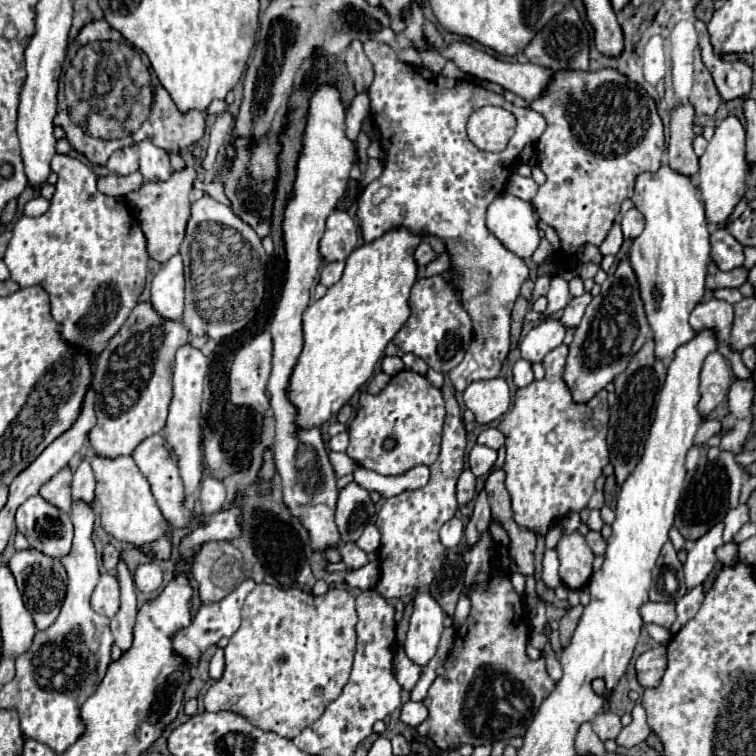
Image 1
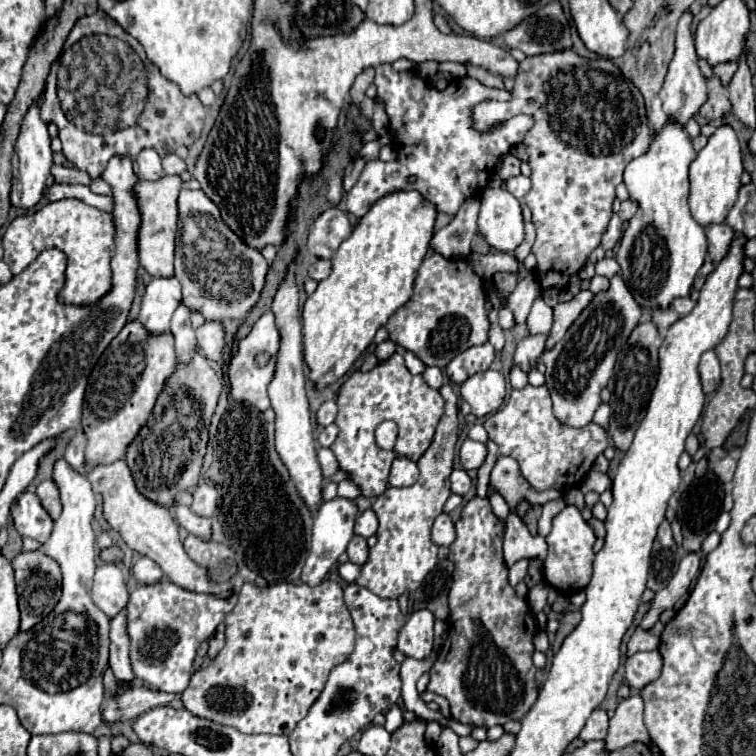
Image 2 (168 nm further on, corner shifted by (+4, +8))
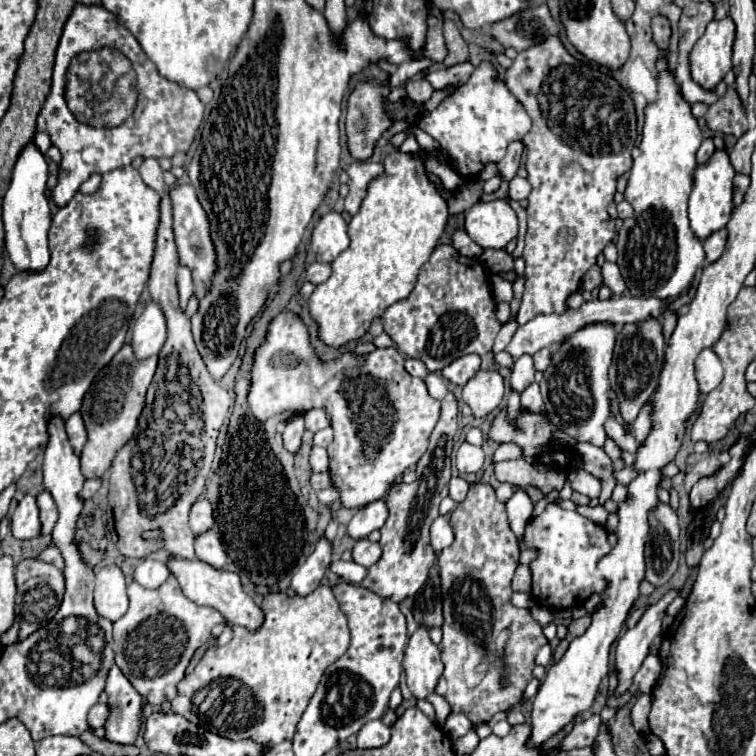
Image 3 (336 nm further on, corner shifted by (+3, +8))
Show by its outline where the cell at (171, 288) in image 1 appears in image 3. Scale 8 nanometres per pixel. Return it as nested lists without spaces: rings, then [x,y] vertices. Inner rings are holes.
[[[149,303],[141,317],[135,321],[133,335],[131,335],[131,347],[137,359],[153,357],[161,351],[167,337],[167,323],[161,307],[157,303]]]

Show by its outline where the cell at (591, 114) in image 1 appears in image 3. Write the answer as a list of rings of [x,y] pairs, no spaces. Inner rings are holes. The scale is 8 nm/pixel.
[[[557,35],[521,51],[505,73],[505,85],[523,103],[533,121],[531,131],[523,137],[527,147],[527,181],[533,187],[527,197],[527,235],[523,249],[525,293],[517,313],[517,323],[525,325],[541,313],[565,313],[569,309],[569,295],[579,289],[583,275],[595,265],[603,247],[615,237],[615,223],[607,213],[607,205],[613,201],[617,177],[631,169],[637,121],[631,95],[611,73],[605,67],[571,57]]]

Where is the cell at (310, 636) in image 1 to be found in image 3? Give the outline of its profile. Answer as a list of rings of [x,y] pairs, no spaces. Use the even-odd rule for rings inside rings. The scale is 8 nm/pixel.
[[[329,585],[317,587],[311,595],[299,597],[299,595],[285,595],[285,593],[269,593],[263,599],[261,605],[265,613],[265,623],[259,631],[251,633],[245,627],[233,627],[233,639],[219,647],[211,645],[203,659],[197,663],[193,673],[185,675],[179,683],[177,697],[171,701],[171,711],[183,715],[187,721],[217,733],[221,737],[241,741],[241,739],[253,739],[261,745],[267,743],[281,743],[287,739],[293,739],[295,727],[313,697],[317,683],[323,675],[323,671],[343,655],[349,647],[349,627],[347,619],[341,613],[339,605],[335,603],[335,597],[331,595]]]

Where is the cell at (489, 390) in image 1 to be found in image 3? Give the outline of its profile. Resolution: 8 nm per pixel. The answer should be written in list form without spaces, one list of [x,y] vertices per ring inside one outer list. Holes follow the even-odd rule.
[[[479,371],[463,387],[463,401],[473,409],[473,417],[485,417],[503,399],[503,377],[497,371]]]

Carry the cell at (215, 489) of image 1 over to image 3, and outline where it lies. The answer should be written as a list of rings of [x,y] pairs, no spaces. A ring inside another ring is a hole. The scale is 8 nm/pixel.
[[[201,497],[193,507],[191,507],[191,531],[193,535],[201,535],[213,527],[213,509],[211,503]]]

